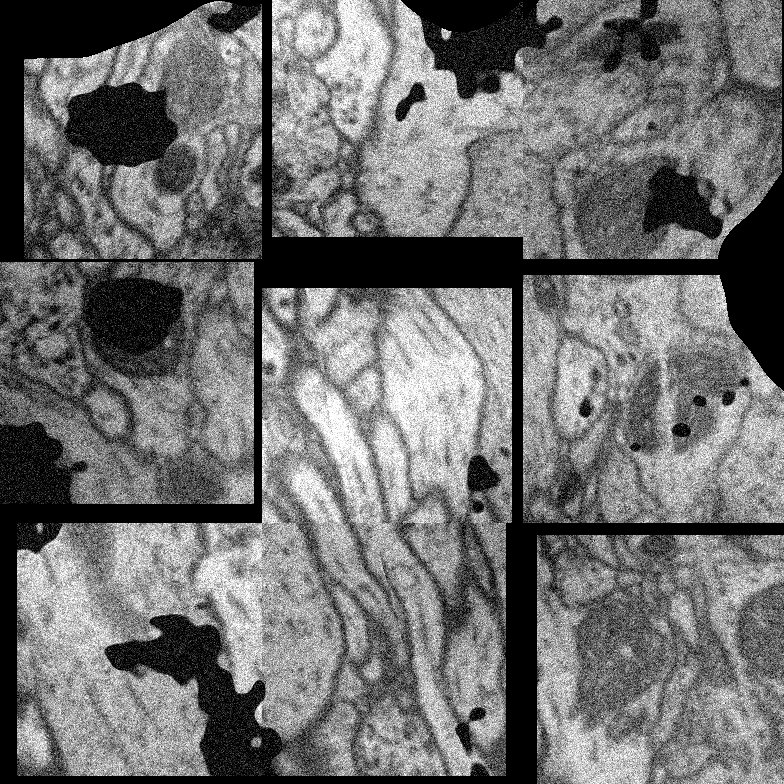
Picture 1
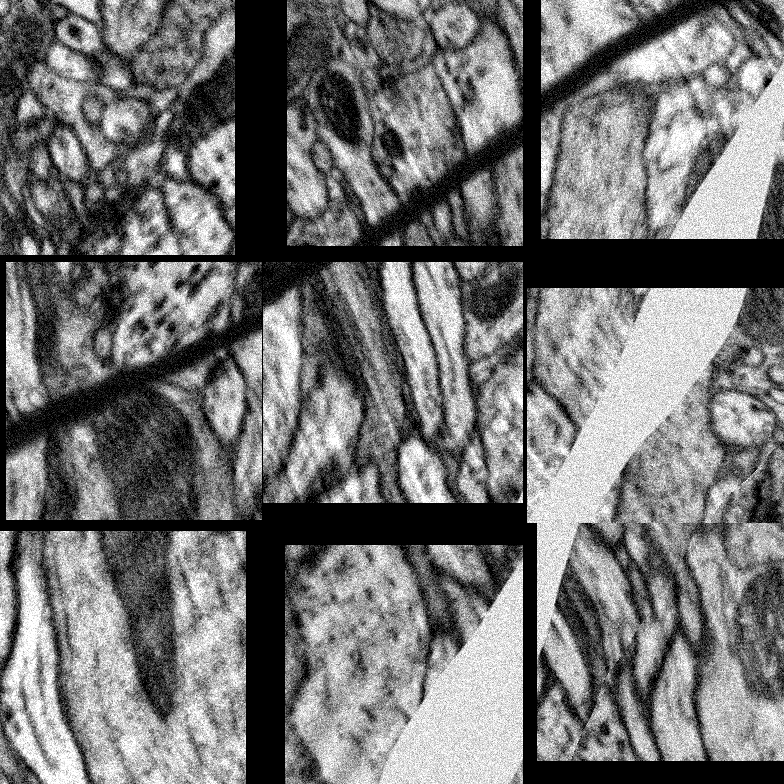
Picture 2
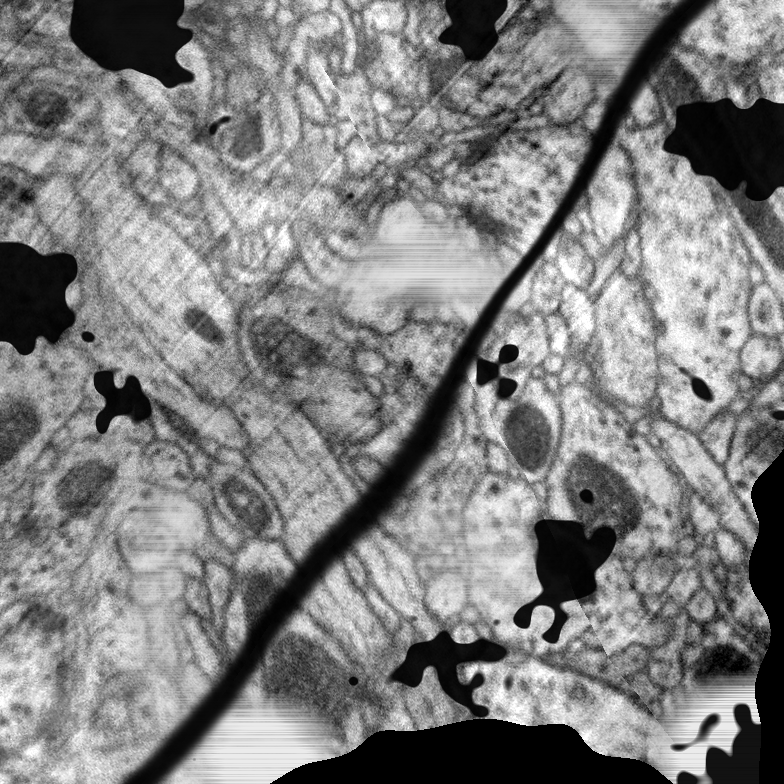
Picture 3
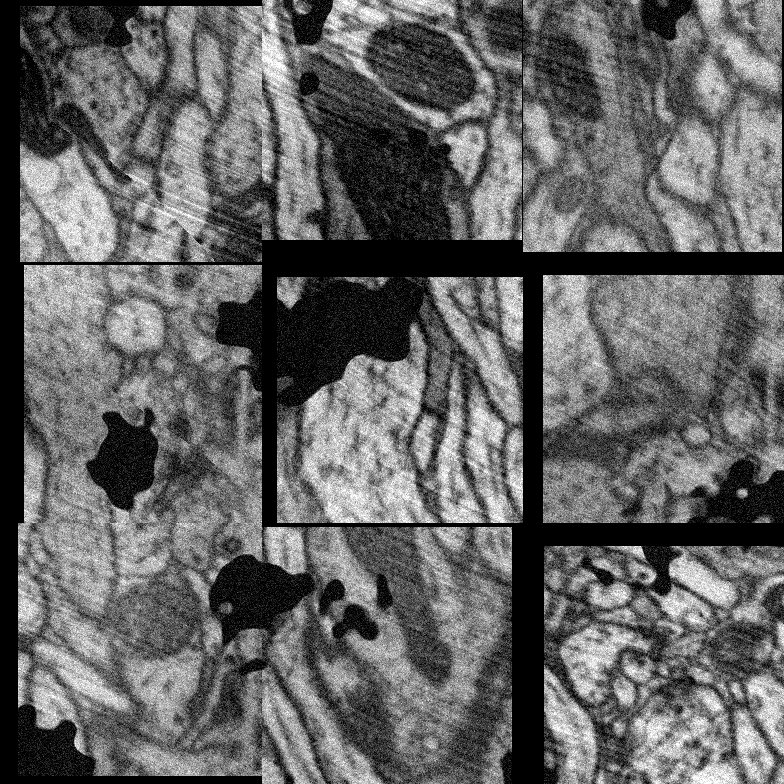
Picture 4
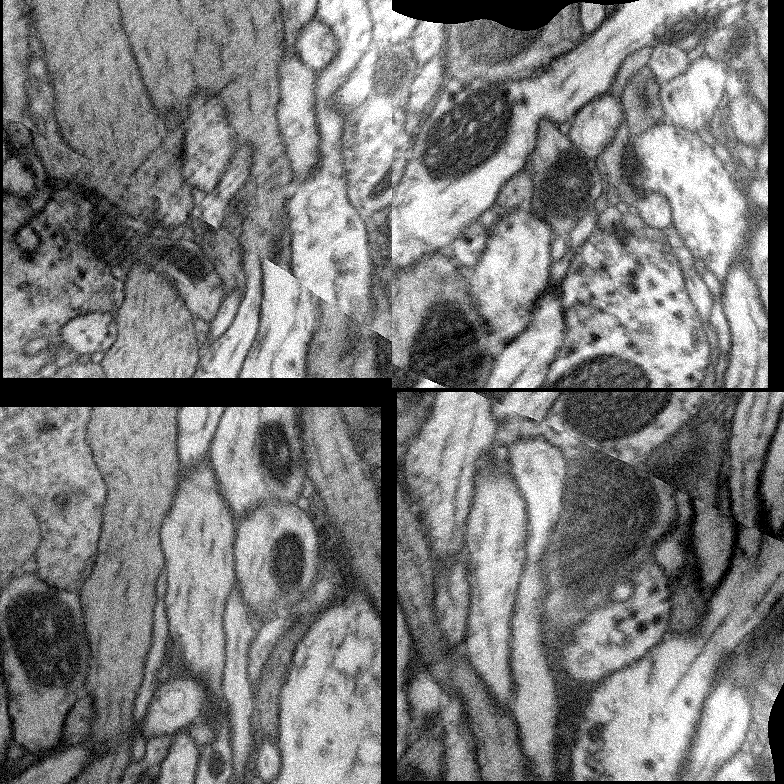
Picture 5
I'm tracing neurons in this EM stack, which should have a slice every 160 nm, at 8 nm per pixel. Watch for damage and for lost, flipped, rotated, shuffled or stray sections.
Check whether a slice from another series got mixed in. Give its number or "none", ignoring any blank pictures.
3

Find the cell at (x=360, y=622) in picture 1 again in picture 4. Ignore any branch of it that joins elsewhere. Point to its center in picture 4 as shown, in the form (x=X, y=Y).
(x=425, y=436)

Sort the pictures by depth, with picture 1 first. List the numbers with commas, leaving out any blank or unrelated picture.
1, 2, 4, 5

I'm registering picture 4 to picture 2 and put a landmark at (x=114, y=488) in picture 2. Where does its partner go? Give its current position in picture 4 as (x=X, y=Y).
(x=362, y=198)

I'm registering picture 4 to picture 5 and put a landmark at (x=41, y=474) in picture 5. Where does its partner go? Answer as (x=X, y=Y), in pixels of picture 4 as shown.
(x=175, y=488)

